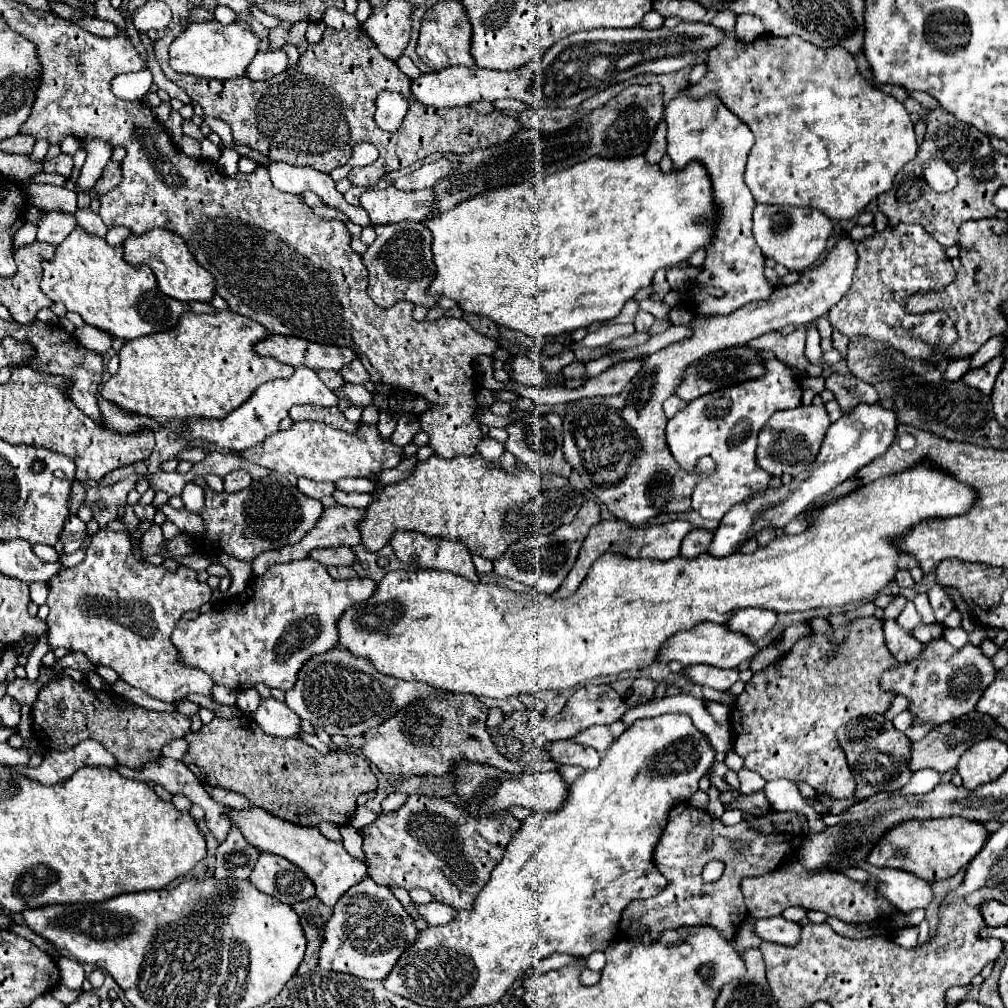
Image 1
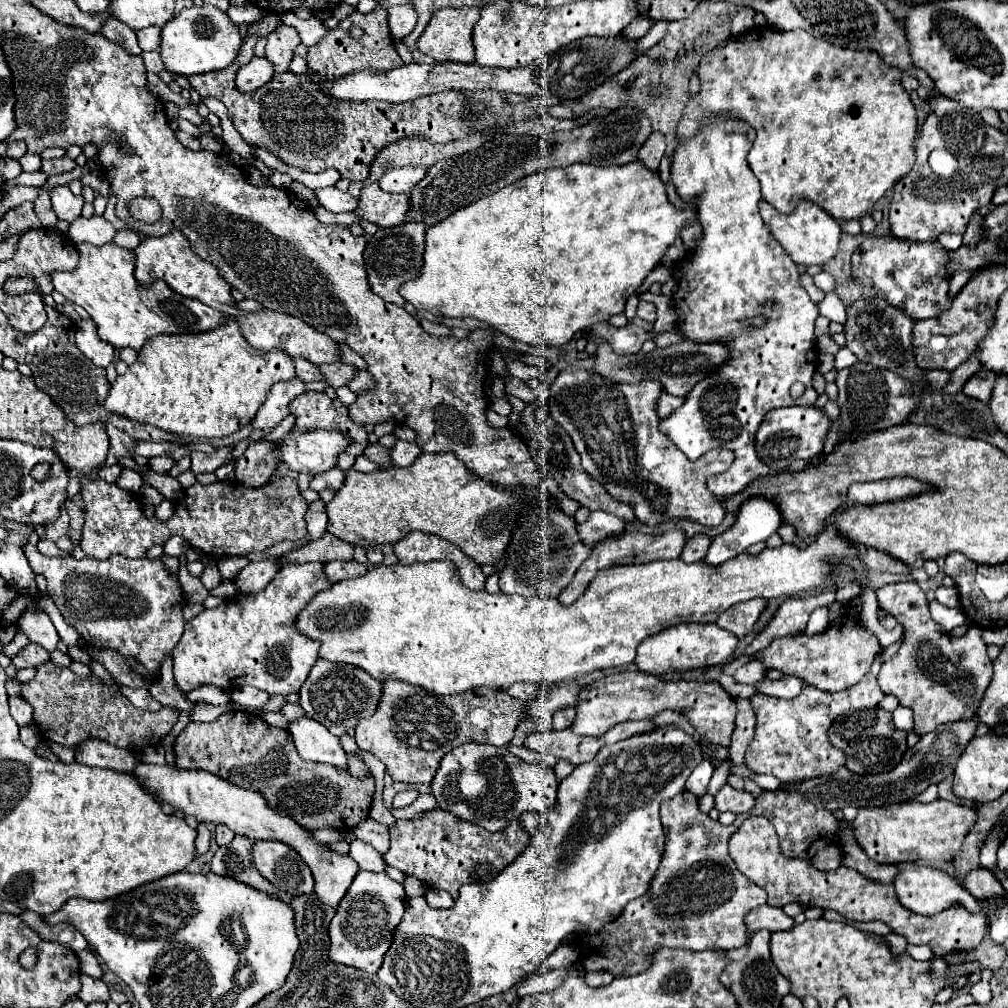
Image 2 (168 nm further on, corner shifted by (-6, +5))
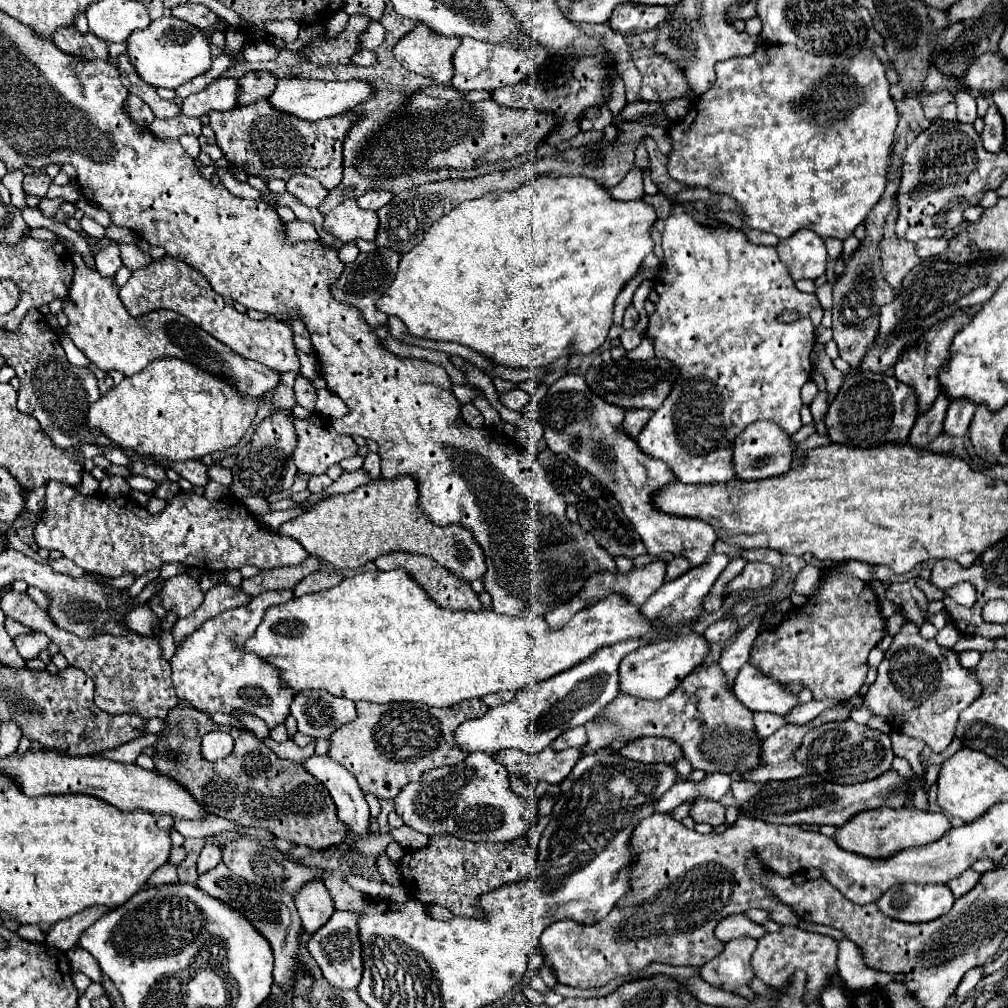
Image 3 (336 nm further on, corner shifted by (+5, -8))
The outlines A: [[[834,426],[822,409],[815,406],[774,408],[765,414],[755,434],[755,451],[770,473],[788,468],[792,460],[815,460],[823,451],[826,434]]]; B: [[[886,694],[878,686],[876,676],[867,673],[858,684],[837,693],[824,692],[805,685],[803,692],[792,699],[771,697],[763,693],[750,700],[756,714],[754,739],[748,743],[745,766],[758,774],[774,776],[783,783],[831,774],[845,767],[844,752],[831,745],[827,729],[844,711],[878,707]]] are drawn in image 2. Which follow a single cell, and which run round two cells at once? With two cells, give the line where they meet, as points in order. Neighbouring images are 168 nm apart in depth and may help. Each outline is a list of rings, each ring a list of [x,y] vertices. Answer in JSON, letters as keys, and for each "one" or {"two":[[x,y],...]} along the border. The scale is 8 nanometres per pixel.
{"A":"one","B":"one"}

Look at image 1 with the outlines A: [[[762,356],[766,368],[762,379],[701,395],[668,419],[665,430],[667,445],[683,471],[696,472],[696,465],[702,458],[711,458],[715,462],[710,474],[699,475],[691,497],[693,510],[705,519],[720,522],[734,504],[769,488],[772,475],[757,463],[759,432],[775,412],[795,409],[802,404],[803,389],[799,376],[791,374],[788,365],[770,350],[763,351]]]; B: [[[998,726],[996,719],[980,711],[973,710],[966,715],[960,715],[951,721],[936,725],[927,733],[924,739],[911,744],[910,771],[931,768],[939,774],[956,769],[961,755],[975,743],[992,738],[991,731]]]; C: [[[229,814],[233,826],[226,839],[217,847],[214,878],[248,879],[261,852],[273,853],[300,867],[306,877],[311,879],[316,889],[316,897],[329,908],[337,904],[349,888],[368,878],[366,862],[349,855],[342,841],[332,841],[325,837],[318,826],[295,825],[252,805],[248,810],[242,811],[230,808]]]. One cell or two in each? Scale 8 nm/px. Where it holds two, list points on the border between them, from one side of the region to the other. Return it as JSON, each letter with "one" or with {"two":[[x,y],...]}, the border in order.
{"A":"one","B":"one","C":{"two":[[233,826],[237,826],[244,837],[262,851]]}}

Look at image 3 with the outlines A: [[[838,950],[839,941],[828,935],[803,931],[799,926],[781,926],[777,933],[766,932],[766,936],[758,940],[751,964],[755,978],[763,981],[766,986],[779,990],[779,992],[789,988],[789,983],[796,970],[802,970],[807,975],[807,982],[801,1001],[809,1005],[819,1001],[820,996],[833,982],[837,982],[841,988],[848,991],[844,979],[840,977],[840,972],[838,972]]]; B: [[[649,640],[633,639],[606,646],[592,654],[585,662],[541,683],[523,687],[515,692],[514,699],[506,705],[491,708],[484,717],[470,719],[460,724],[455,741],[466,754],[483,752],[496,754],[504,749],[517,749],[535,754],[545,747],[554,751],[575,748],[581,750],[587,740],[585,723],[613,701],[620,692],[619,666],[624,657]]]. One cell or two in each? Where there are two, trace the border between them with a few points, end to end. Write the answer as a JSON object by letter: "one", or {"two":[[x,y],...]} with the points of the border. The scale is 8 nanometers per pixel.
{"A":"one","B":{"two":[[582,726],[574,726],[558,734],[549,746]]}}

